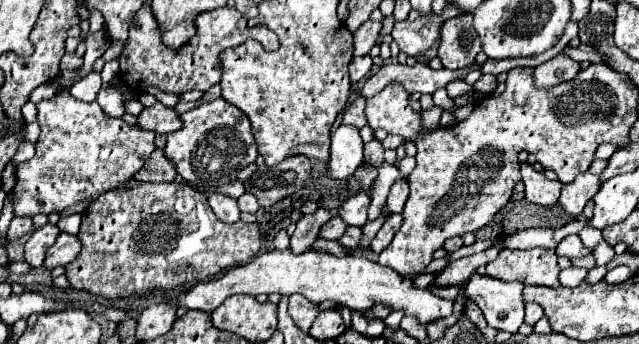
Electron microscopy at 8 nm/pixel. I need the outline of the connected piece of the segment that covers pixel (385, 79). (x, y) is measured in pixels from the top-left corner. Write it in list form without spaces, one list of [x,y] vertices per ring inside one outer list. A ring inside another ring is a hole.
[[[384,64],[374,76],[370,76],[366,80],[360,94],[364,98],[370,98],[370,96],[382,92],[382,88],[386,84],[390,84],[390,82],[402,84],[408,94],[414,94],[414,92],[434,94],[438,88],[444,88],[446,84],[450,84],[454,80],[462,80],[468,72],[478,70],[478,68],[480,66],[474,64],[470,68],[462,68],[462,70],[458,70],[454,74],[454,72],[444,70],[444,68],[432,70],[430,66],[424,66],[424,64],[414,64],[414,66],[408,66],[408,64]]]

